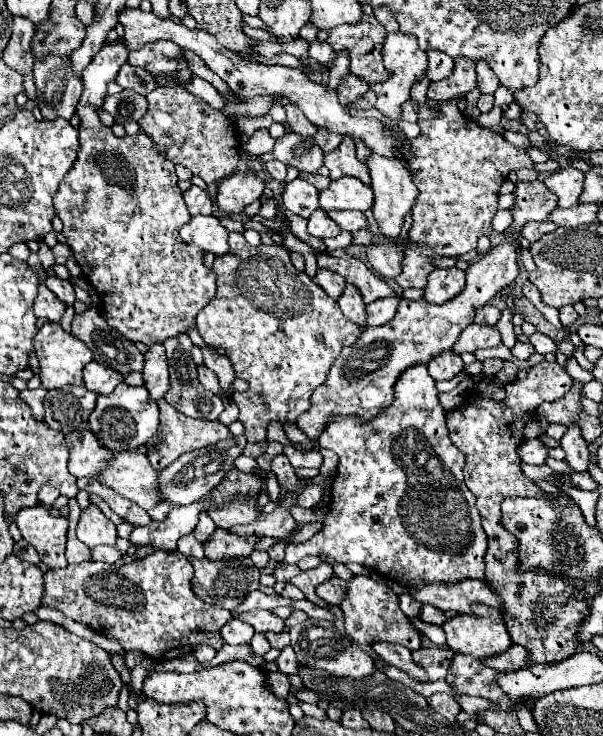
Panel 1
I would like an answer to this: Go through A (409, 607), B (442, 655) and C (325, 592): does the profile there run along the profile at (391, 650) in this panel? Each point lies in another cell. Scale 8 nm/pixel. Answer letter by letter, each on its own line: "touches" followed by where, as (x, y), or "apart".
A: apart
B: touches (419, 666)
C: apart

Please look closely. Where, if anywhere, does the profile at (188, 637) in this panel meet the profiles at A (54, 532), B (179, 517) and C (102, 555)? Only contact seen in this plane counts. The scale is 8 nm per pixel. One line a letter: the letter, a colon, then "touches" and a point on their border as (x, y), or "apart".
A: touches (59, 568)
B: touches (167, 551)
C: touches (102, 561)

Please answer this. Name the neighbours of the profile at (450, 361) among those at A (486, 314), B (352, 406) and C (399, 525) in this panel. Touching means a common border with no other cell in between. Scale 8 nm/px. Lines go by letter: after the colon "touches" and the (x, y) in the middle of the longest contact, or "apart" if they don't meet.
A: apart
B: touches (438, 354)
C: touches (429, 374)

